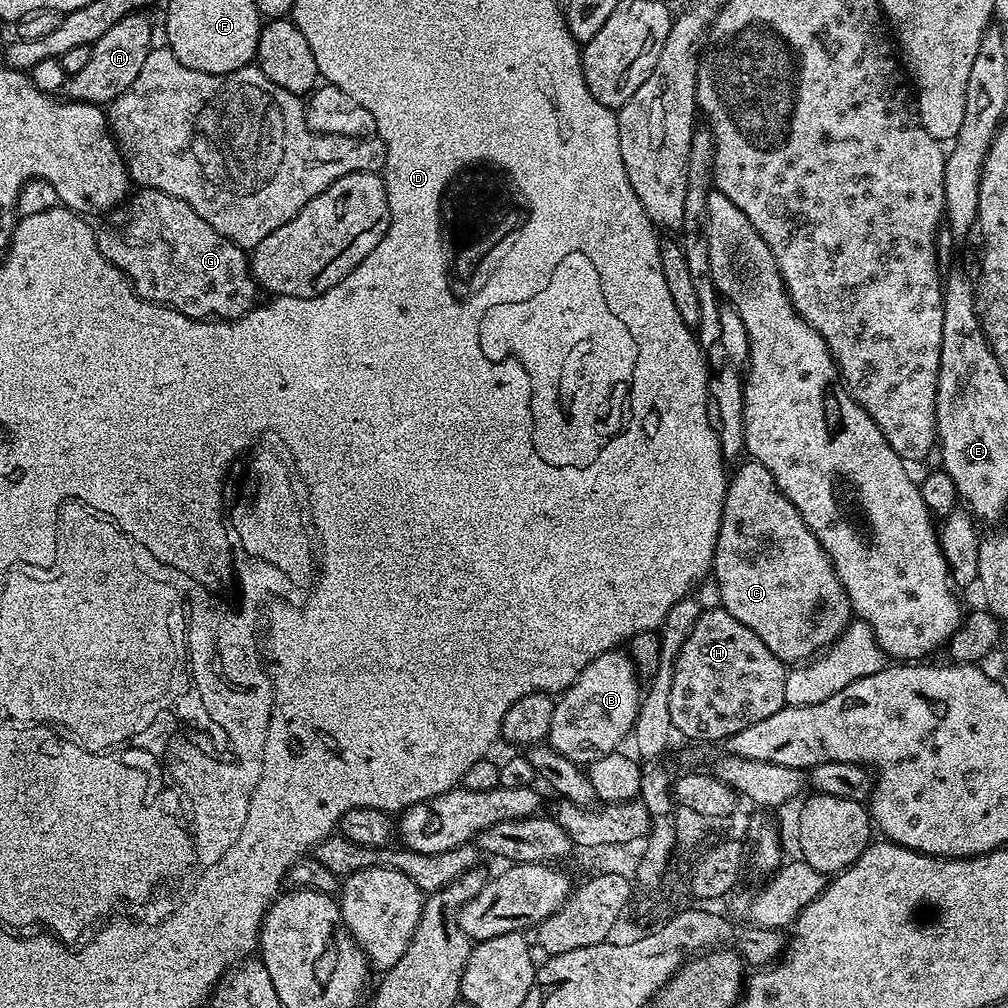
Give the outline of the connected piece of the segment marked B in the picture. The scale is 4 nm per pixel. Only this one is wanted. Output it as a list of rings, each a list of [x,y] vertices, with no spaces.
[[[613,650],[591,660],[586,670],[582,670],[582,674],[578,674],[576,681],[559,693],[556,700],[547,743],[558,754],[572,759],[578,765],[589,766],[594,761],[610,755],[621,747],[619,744],[624,739],[627,741],[631,737],[642,701],[642,684],[640,688],[642,680],[637,673],[636,665],[625,653],[624,656],[622,653],[623,651]]]

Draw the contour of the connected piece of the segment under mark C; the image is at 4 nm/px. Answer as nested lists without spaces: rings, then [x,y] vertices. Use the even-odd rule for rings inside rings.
[[[748,458],[745,461],[736,473],[731,473],[728,482],[711,571],[714,576],[716,572],[716,584],[720,587],[719,603],[724,609],[734,614],[742,626],[750,626],[750,630],[766,642],[774,658],[786,666],[796,666],[823,652],[848,629],[854,619],[852,604],[826,550],[818,538],[814,538],[806,522],[802,522],[802,514],[798,514],[790,498],[778,490],[770,470],[757,460]]]

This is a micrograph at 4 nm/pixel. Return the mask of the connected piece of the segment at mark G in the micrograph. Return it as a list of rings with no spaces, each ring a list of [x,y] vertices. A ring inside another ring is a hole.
[[[141,187],[139,190],[133,191],[131,195],[125,199],[124,203],[113,208],[111,212],[103,217],[104,220],[95,229],[96,241],[98,242],[98,250],[109,260],[118,271],[123,272],[129,280],[132,281],[132,287],[135,288],[138,295],[149,304],[159,304],[165,308],[173,308],[175,312],[181,312],[189,316],[191,320],[237,320],[246,315],[251,308],[257,307],[256,292],[258,293],[258,285],[250,271],[250,256],[243,248],[239,248],[234,242],[227,240],[222,234],[218,234],[218,230],[214,230],[214,226],[210,226],[210,222],[203,220],[185,200],[177,196],[171,196],[165,192],[160,192],[157,188]]]

